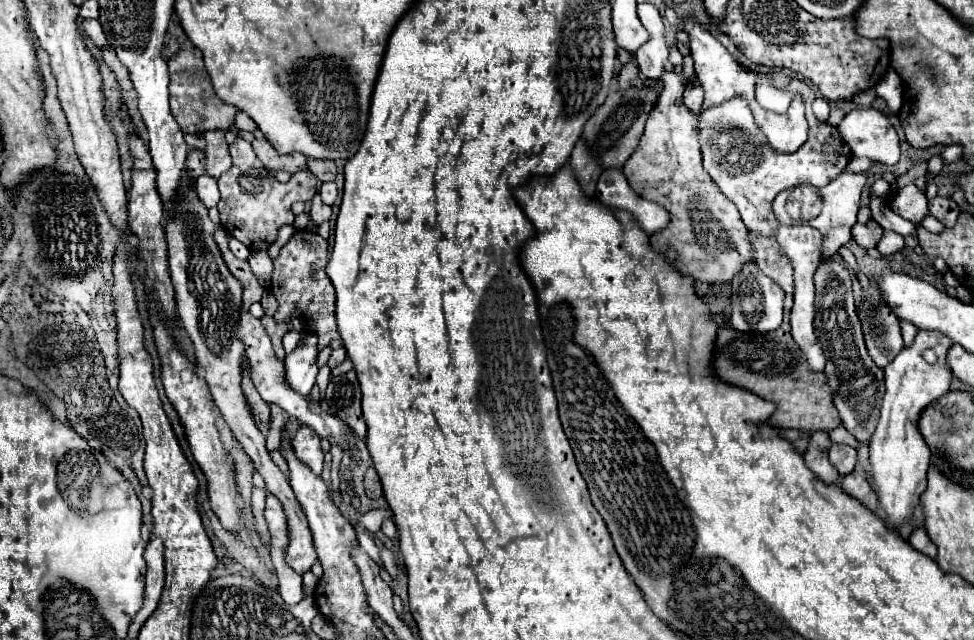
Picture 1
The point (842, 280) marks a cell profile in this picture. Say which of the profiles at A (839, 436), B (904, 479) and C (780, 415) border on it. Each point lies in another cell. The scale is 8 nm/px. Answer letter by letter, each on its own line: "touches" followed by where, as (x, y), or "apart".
A: touches (851, 433)
B: touches (880, 407)
C: touches (832, 397)

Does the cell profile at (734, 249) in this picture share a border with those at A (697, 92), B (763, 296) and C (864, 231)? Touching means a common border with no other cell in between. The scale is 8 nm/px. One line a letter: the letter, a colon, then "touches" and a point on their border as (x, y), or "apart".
A: touches (684, 103)
B: touches (740, 269)
C: apart

